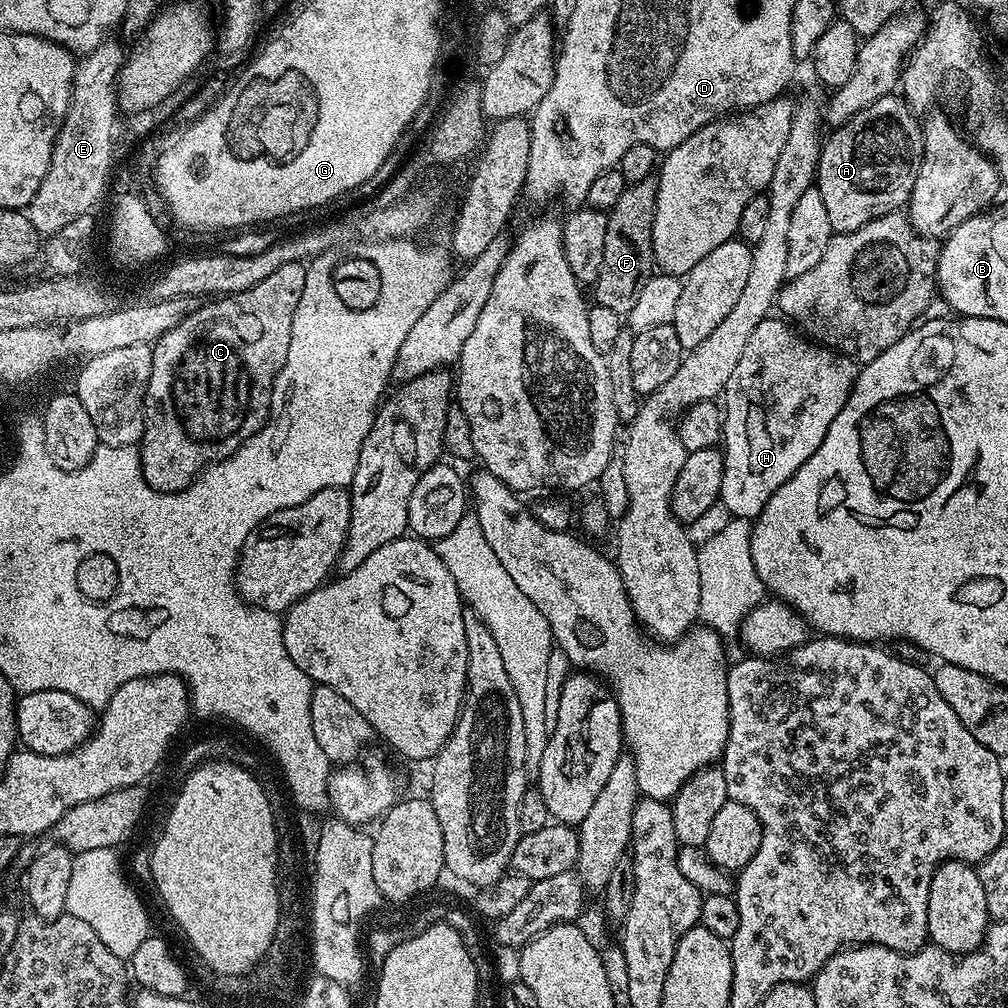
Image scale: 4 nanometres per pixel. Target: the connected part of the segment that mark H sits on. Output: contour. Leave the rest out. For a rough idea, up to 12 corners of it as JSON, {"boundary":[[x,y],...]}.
{"boundary":[[758,322],[722,393],[719,503],[755,521],[861,365]]}

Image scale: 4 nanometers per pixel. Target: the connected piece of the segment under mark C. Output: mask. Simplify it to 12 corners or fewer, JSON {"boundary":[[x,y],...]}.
{"boundary":[[308,269],[152,348],[144,479],[180,492],[263,430]]}

